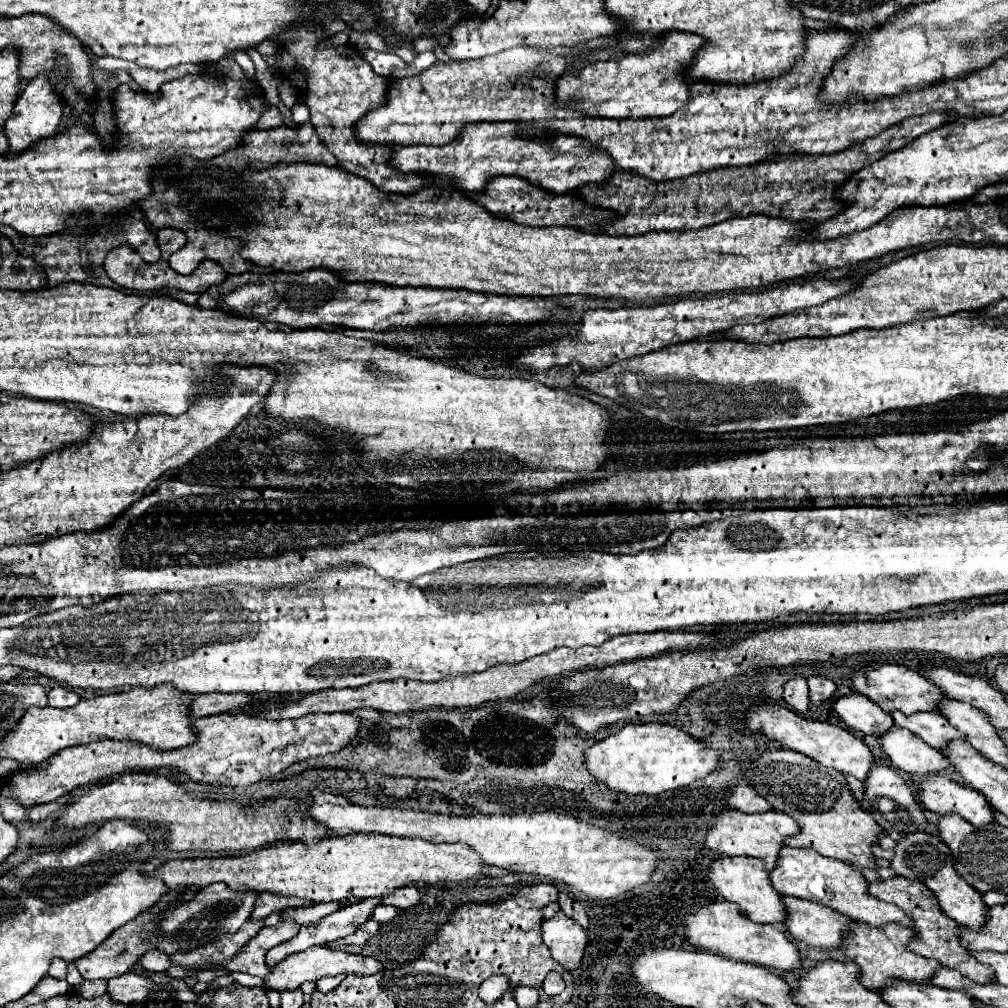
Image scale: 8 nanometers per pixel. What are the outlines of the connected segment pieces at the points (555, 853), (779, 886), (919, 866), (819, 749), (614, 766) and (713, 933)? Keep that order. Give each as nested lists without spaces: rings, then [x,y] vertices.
[[[312,804],[312,816],[316,822],[326,824],[330,830],[354,830],[354,832],[378,832],[402,838],[422,838],[428,842],[464,842],[474,848],[480,858],[490,864],[518,874],[534,874],[548,876],[550,880],[570,884],[580,892],[592,898],[616,898],[622,892],[634,890],[646,884],[656,870],[658,856],[652,848],[646,848],[638,842],[630,842],[620,838],[618,834],[604,830],[600,826],[582,822],[564,812],[540,812],[540,814],[514,814],[514,816],[444,816],[420,810],[398,810],[384,806],[358,806],[358,804]]]
[[[784,846],[778,866],[770,874],[770,880],[772,880],[772,886],[784,896],[794,896],[794,898],[830,906],[830,908],[850,916],[852,920],[858,920],[858,922],[864,922],[870,926],[884,926],[888,922],[898,922],[902,926],[912,928],[910,916],[906,916],[898,906],[880,902],[878,898],[874,898],[868,892],[868,880],[862,876],[862,872],[854,870],[850,864],[846,864],[842,860],[818,856],[818,852],[814,852],[814,850]]]
[[[926,832],[902,834],[902,840],[896,842],[894,850],[896,850],[896,856],[890,862],[892,870],[896,870],[900,876],[924,882],[936,894],[940,908],[946,916],[950,916],[952,920],[956,920],[966,928],[982,928],[982,924],[986,924],[988,906],[984,904],[982,894],[956,872],[950,856],[950,848],[938,836],[932,836]]]
[[[754,706],[746,714],[746,724],[752,730],[764,732],[768,738],[774,738],[776,742],[780,742],[786,748],[802,752],[802,754],[814,758],[816,762],[830,766],[830,768],[836,768],[838,772],[850,774],[858,780],[864,780],[868,776],[870,768],[874,766],[874,754],[850,730],[846,730],[842,726],[832,726],[832,724],[826,724],[826,722],[806,720],[804,716],[792,712],[784,706]]]
[[[662,722],[626,724],[618,734],[612,734],[586,750],[588,772],[608,788],[624,794],[660,794],[688,786],[714,772],[718,758],[714,748],[704,746],[684,730]]]
[[[726,900],[714,902],[690,914],[686,918],[686,936],[688,936],[688,942],[698,950],[710,950],[714,954],[722,954],[726,958],[734,958],[740,962],[768,966],[774,970],[796,970],[802,966],[800,952],[782,924],[750,922],[746,920],[746,916],[742,916],[736,904]]]

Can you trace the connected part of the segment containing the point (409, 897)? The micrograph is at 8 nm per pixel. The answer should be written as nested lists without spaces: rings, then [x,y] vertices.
[[[410,884],[410,886],[404,886],[402,890],[398,888],[398,892],[382,898],[382,902],[396,906],[396,908],[412,908],[420,902],[420,898],[422,898],[422,886]]]

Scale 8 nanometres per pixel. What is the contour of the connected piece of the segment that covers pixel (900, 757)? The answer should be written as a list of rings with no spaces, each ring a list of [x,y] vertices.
[[[892,728],[886,732],[886,736],[880,736],[878,742],[892,764],[902,772],[924,776],[950,768],[950,762],[940,750],[932,748],[922,738],[906,732],[904,728]]]

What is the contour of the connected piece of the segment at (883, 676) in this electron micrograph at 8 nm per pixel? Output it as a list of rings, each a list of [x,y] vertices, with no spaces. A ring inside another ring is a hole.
[[[876,664],[876,666],[866,666],[858,670],[852,678],[854,688],[874,700],[882,710],[892,712],[892,710],[902,710],[904,714],[916,714],[916,712],[938,712],[938,700],[942,700],[944,690],[940,690],[936,684],[932,684],[922,672],[910,670],[908,666],[900,664]]]

